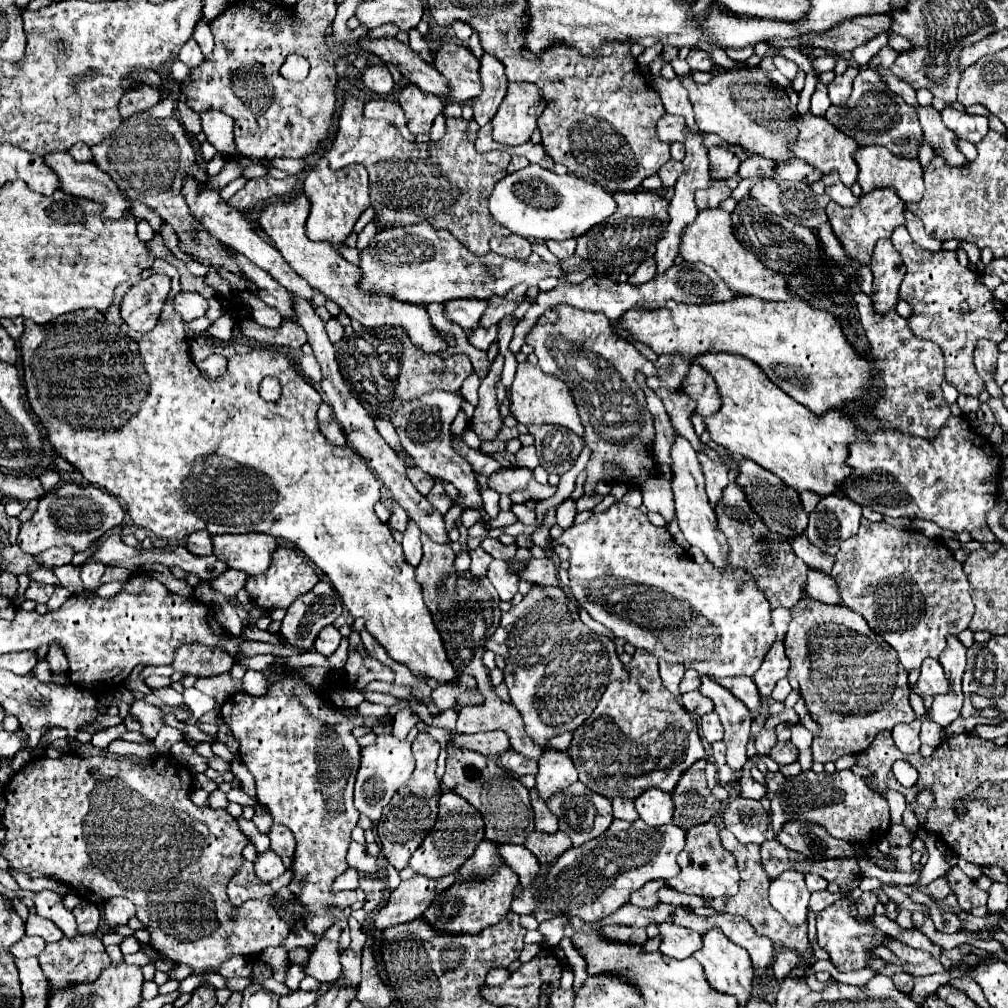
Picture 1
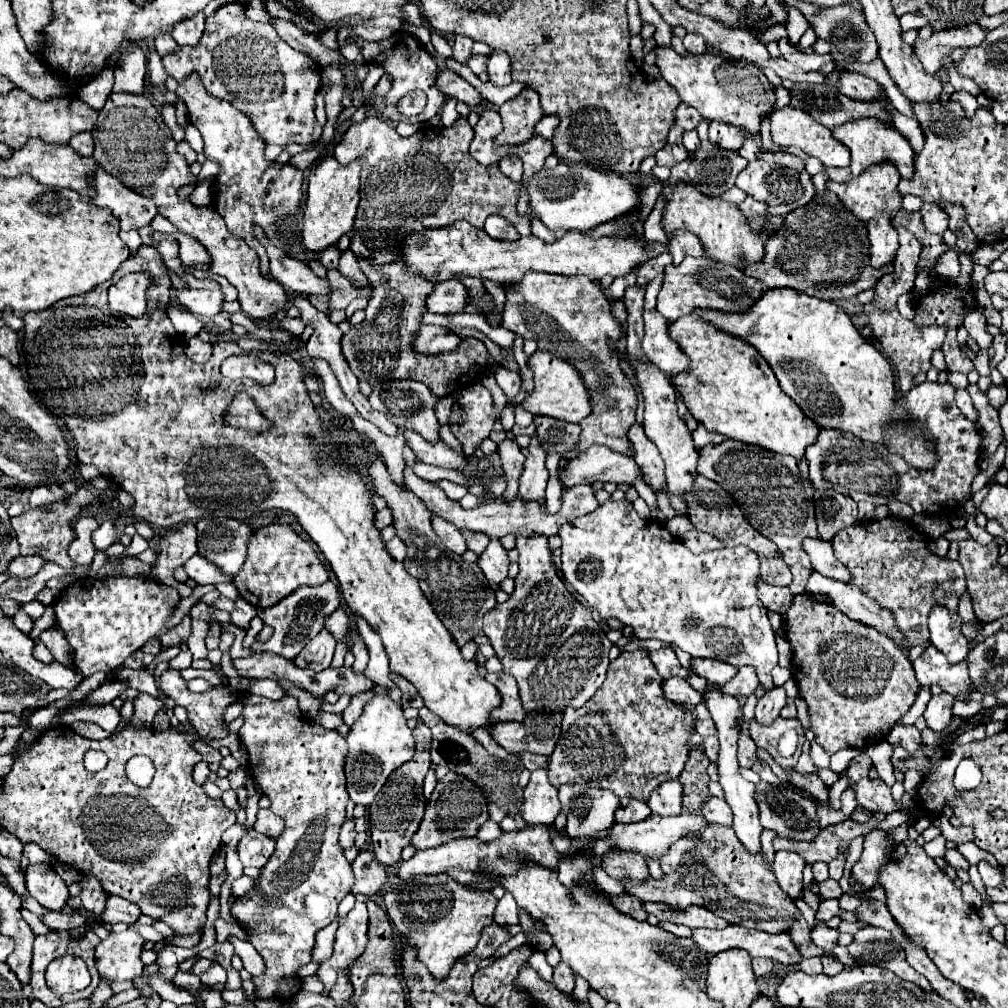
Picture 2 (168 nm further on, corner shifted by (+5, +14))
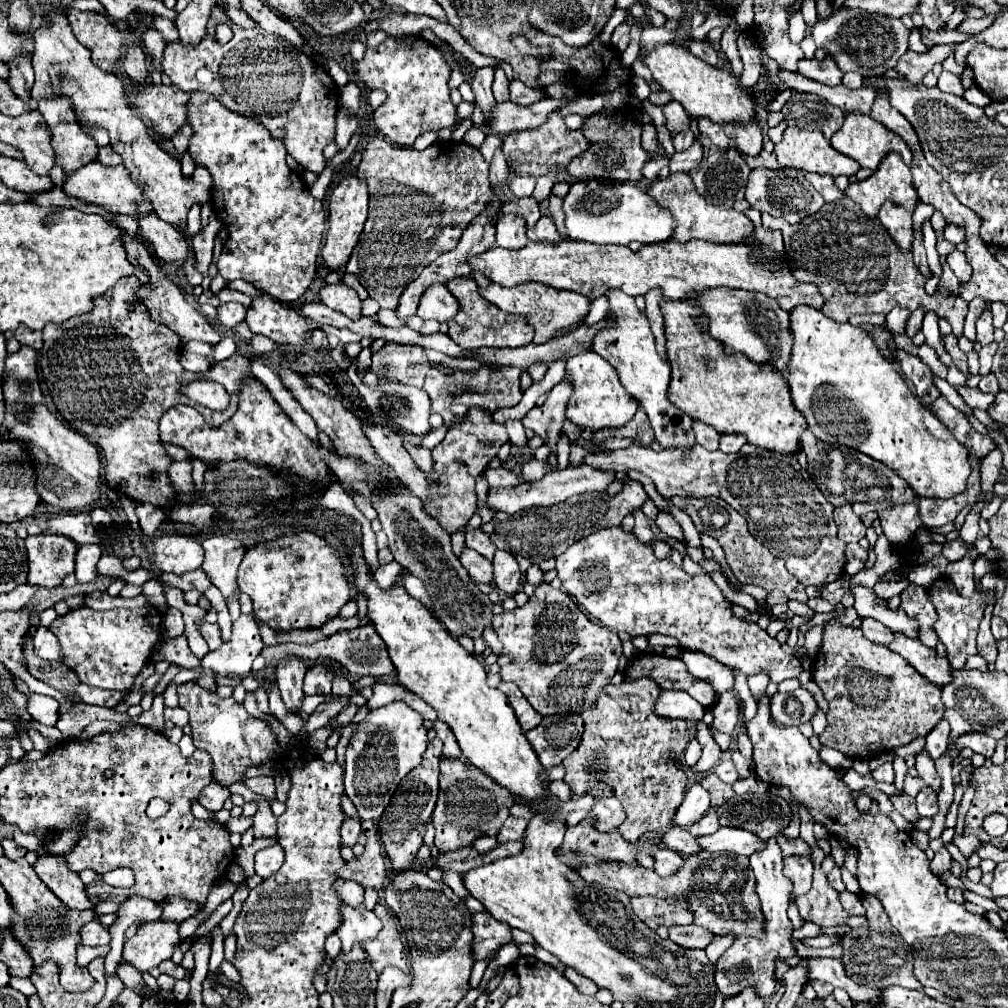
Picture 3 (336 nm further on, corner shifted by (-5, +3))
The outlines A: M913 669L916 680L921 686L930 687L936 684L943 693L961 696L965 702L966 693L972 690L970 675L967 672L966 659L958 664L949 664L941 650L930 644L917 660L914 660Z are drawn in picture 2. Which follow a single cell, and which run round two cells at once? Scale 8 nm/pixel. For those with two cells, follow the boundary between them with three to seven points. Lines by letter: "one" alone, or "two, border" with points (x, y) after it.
A: one

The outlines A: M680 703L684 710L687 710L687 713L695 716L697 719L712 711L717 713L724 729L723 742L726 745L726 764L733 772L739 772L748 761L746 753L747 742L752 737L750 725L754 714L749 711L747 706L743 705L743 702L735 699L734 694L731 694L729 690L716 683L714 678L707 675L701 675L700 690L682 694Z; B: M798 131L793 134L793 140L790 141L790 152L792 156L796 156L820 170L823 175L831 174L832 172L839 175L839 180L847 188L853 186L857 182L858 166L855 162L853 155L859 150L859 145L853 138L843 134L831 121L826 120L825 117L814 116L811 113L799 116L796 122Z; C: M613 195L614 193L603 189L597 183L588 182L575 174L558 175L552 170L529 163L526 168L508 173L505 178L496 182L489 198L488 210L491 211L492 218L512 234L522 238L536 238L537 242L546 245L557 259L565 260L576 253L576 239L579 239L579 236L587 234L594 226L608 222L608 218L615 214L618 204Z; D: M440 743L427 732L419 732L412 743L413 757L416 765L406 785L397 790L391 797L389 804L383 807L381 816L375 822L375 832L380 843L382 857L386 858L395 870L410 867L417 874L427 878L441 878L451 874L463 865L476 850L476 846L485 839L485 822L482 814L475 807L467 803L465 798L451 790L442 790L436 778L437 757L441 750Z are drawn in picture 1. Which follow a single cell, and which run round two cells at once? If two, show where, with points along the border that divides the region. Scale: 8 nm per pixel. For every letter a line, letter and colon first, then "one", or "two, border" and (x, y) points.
A: two, border (697, 691), (711, 700), (714, 710)
B: one
C: two, border (575, 239), (572, 237), (560, 240), (551, 239), (542, 243)
D: two, border (442, 790), (438, 798), (436, 819), (421, 843), (410, 855), (407, 862), (408, 866)

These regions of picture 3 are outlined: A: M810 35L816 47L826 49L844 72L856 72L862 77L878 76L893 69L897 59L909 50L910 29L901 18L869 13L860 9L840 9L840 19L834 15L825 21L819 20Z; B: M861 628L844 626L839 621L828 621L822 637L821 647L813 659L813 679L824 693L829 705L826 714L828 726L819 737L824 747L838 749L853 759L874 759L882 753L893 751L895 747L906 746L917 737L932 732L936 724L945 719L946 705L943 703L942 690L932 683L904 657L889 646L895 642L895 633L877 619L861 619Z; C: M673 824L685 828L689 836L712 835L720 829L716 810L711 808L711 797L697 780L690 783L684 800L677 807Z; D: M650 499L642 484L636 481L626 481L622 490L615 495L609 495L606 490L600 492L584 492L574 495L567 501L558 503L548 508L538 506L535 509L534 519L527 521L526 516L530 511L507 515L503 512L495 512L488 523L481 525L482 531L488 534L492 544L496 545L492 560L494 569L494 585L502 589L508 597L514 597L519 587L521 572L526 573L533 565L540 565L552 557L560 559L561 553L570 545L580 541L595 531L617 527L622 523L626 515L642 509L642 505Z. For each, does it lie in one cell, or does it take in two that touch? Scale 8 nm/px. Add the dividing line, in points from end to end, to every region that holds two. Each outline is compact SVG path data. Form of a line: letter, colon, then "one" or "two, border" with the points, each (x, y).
A: one
B: two, border (861, 628), (861, 633), (870, 641), (888, 646)
C: two, border (712, 809), (698, 820), (685, 828)
D: two, border (497, 550), (507, 550), (515, 558), (520, 570)

